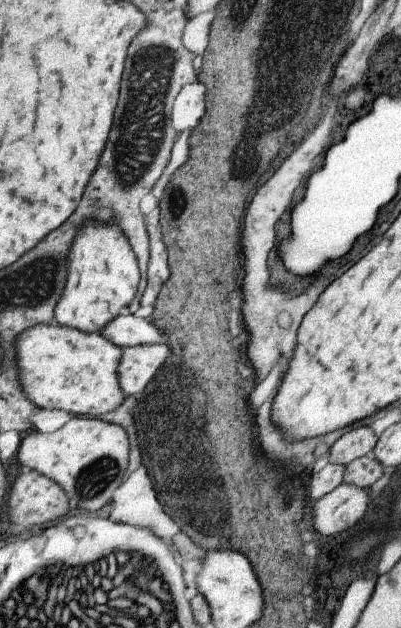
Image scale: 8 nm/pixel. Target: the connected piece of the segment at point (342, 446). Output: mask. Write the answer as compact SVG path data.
M371 427L349 428L330 448L329 462L346 466L357 458L373 453L378 436Z

